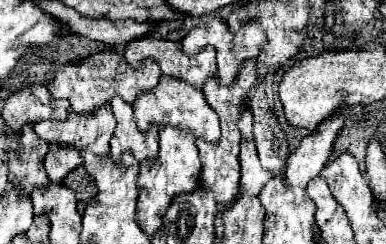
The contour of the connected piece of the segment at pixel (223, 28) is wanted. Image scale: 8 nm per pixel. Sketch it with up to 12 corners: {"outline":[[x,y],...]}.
{"outline":[[221,16],[195,26],[183,52],[217,50],[217,80],[235,82],[245,60],[267,44],[263,28],[249,24],[231,34]]}

